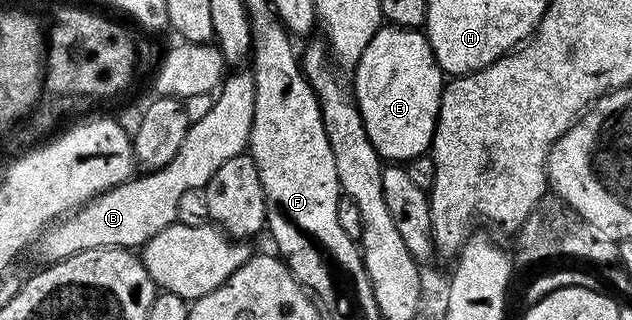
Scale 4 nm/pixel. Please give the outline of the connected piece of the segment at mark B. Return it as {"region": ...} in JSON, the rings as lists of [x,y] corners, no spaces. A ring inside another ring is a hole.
{"region":[[[230,72],[216,94],[217,102],[198,121],[196,118],[190,124],[183,147],[179,147],[175,159],[161,169],[141,175],[145,177],[134,176],[122,185],[99,194],[80,209],[50,225],[35,245],[42,262],[61,261],[84,249],[124,247],[133,251],[159,235],[159,231],[168,225],[174,224],[178,220],[177,208],[181,200],[192,189],[204,190],[219,167],[227,163],[227,159],[240,157],[248,150],[251,123],[255,115],[255,89],[252,72]]]}

